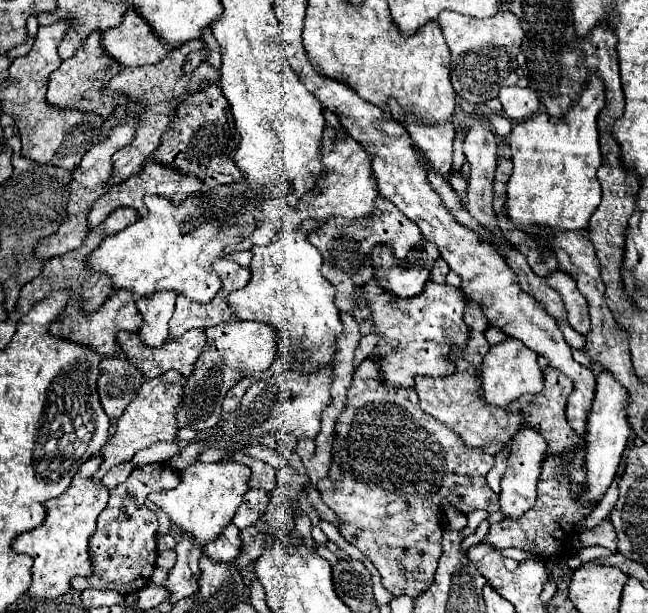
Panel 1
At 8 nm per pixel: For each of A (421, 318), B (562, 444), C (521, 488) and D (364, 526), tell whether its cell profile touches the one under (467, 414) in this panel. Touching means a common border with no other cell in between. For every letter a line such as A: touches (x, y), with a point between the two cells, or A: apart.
A: touches (440, 376)
B: touches (517, 411)
C: touches (514, 435)
D: touches (442, 421)

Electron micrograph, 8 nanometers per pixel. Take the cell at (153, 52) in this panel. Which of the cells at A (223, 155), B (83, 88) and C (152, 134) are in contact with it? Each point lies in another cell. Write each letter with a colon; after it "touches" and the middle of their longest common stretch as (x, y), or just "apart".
A: apart
B: touches (109, 54)
C: touches (150, 63)

